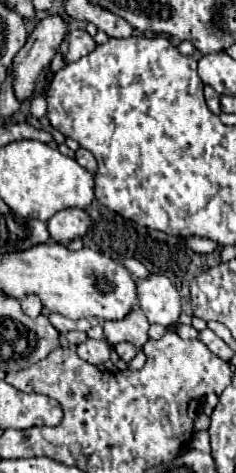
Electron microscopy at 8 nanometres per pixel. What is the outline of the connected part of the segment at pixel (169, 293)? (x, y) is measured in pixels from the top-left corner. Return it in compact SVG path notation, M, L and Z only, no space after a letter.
M150 273L144 279L136 279L136 287L138 305L150 323L160 323L164 327L178 323L182 303L176 287L166 275Z

